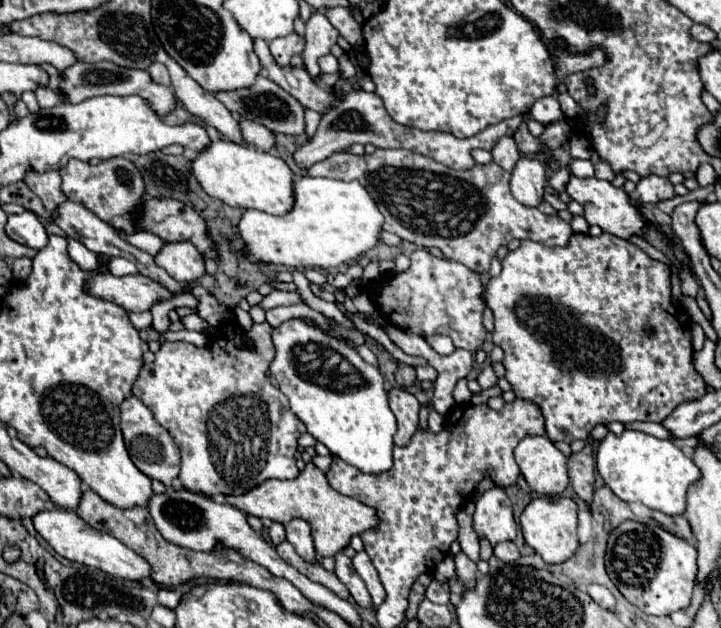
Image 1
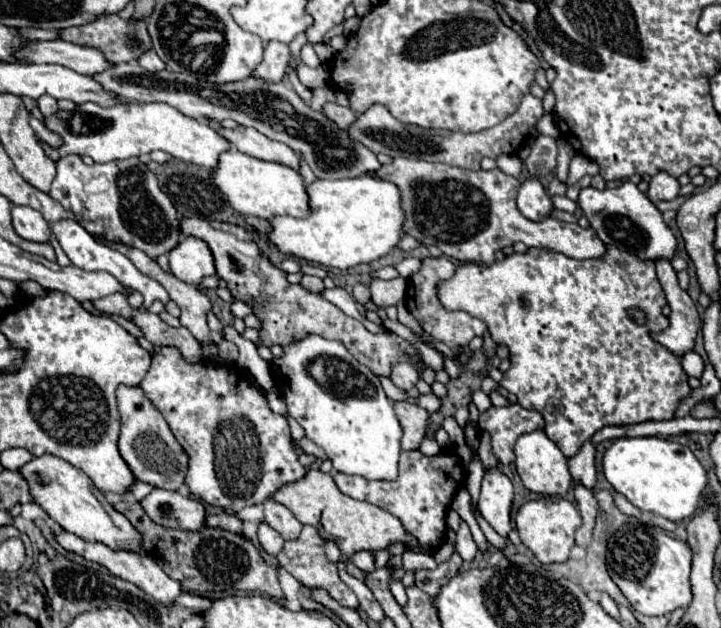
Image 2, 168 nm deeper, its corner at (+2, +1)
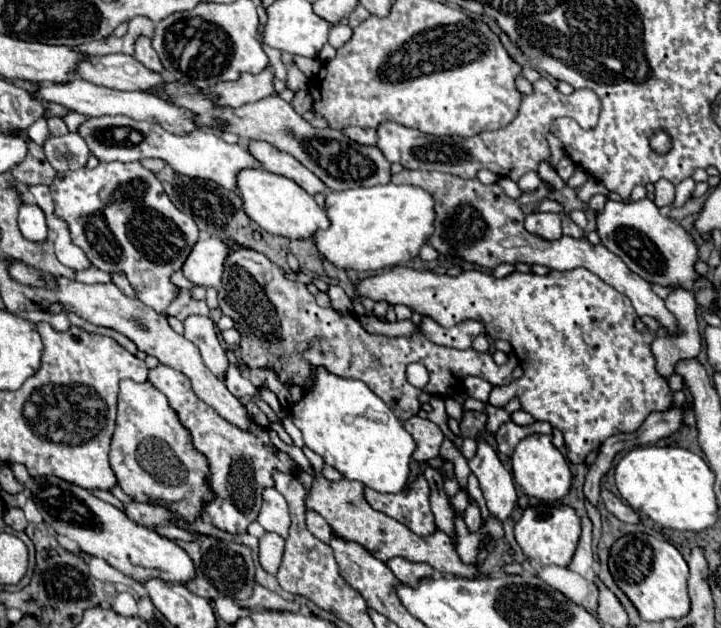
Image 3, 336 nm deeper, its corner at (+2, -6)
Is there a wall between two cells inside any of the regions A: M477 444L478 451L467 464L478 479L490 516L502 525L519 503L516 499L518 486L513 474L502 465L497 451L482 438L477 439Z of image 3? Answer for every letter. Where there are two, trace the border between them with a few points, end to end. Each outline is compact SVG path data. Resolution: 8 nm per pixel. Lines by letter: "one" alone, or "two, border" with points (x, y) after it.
A: one

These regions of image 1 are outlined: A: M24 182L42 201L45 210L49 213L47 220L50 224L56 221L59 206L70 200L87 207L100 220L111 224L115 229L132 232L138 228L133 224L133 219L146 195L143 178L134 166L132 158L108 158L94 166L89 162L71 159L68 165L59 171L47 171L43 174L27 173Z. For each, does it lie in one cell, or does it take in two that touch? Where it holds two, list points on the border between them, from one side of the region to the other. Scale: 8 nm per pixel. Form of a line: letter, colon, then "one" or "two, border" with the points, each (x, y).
A: two, border (59, 171), (60, 188), (67, 199)

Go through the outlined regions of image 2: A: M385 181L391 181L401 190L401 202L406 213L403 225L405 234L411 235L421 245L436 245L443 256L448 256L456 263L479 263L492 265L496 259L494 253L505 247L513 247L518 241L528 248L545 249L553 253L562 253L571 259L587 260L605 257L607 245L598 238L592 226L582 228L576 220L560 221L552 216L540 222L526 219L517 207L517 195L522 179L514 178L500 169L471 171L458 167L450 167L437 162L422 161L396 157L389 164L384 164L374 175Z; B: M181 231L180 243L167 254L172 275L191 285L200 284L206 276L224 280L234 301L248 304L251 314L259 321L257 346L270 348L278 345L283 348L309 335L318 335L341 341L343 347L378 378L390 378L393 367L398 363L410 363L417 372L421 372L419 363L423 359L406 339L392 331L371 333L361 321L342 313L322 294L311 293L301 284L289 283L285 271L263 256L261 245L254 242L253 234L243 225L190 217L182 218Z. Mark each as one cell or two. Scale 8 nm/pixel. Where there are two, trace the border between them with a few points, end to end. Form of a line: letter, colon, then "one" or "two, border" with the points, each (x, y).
A: one
B: two, border (183, 236), (198, 236), (208, 245), (217, 275)

